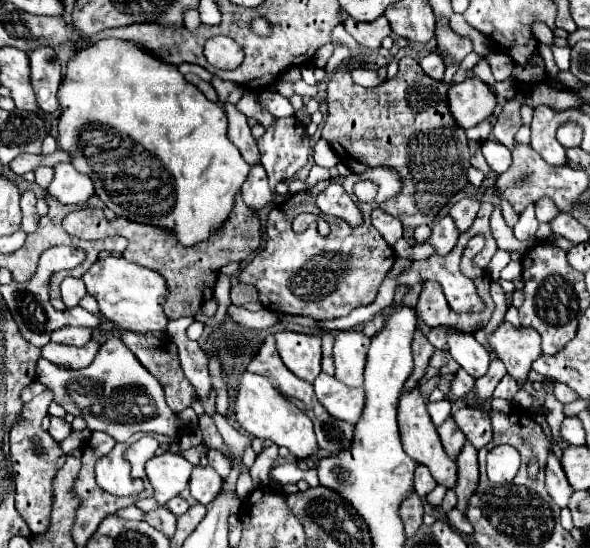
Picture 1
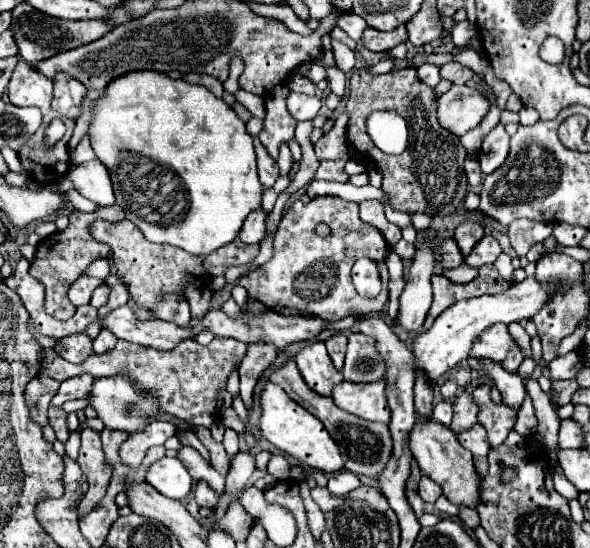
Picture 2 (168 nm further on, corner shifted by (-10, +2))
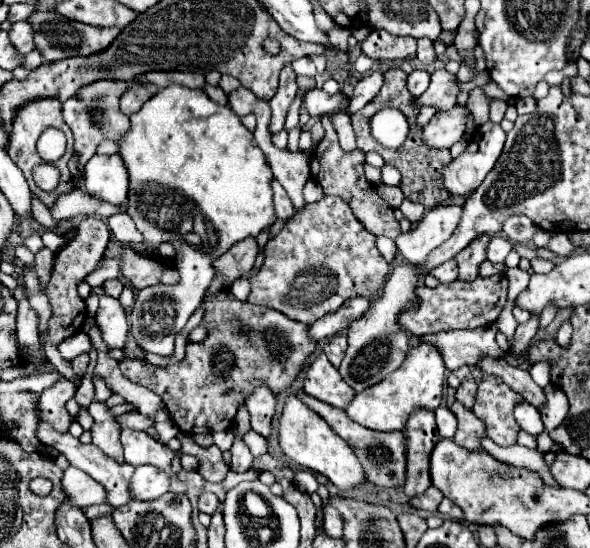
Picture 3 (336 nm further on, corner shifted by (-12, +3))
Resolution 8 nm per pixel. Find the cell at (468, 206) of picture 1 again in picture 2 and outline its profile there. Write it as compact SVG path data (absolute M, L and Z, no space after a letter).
M464 221L456 227L454 237L458 241L458 247L462 249L462 253L470 253L470 249L476 245L476 241L480 241L484 235L484 227L478 221Z

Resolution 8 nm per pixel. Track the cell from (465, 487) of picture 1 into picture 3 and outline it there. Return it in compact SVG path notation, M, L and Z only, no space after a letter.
M454 402L450 410L458 418L458 432L454 436L454 442L466 450L478 450L480 438L484 436L484 424L480 424L480 420L460 402Z

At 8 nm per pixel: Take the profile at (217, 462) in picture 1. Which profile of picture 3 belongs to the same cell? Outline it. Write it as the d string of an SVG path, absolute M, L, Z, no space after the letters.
M180 432L176 438L180 440L184 454L192 454L192 456L196 456L200 460L200 470L198 472L200 472L200 476L204 480L208 480L208 482L222 482L226 478L228 466L224 464L222 452L218 450L218 446L202 448L202 446L198 446L192 440L192 436L188 436L184 432Z

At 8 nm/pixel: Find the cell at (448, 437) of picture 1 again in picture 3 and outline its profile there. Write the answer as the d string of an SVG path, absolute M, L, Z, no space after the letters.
M464 378L462 380L462 384L458 386L458 390L456 390L456 400L460 402L460 404L464 404L466 408L472 408L472 404L476 402L474 400L474 396L476 396L476 380L474 378Z

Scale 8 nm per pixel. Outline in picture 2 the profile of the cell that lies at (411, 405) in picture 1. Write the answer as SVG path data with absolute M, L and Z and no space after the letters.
M420 417L410 433L410 451L416 463L420 465L420 469L442 487L444 495L450 501L454 501L456 505L468 505L468 507L474 507L478 503L480 477L474 469L472 453L460 445L458 437L452 433L450 427L430 417Z

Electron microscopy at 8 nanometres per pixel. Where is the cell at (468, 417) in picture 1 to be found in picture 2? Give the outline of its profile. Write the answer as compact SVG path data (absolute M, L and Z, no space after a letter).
M482 383L472 391L472 399L478 405L478 423L488 433L488 443L500 447L516 423L516 411L506 405L496 405L490 399L490 385Z

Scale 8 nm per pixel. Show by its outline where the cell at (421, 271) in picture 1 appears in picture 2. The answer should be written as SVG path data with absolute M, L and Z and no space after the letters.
M484 235L484 237L474 245L474 249L470 251L470 255L464 257L462 263L468 265L468 267L478 269L478 267L482 267L482 265L486 265L486 263L494 263L500 253L502 253L502 247L500 247L498 239L494 239L492 235Z

